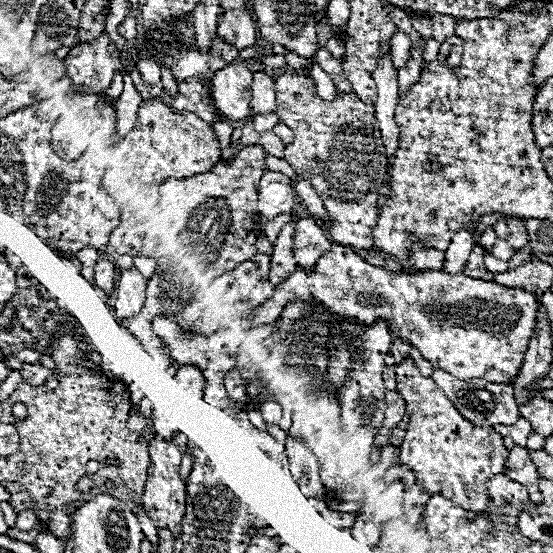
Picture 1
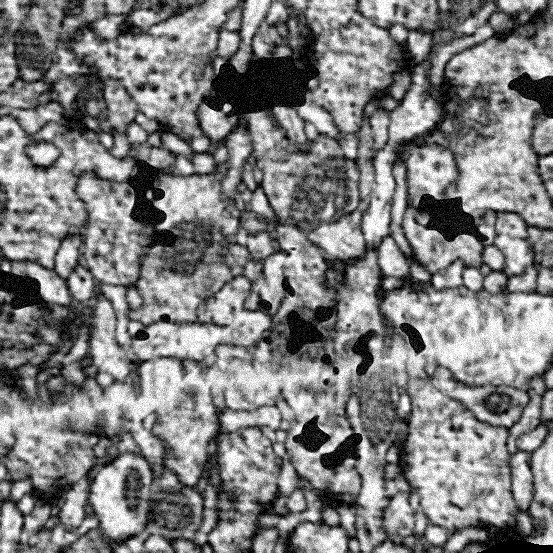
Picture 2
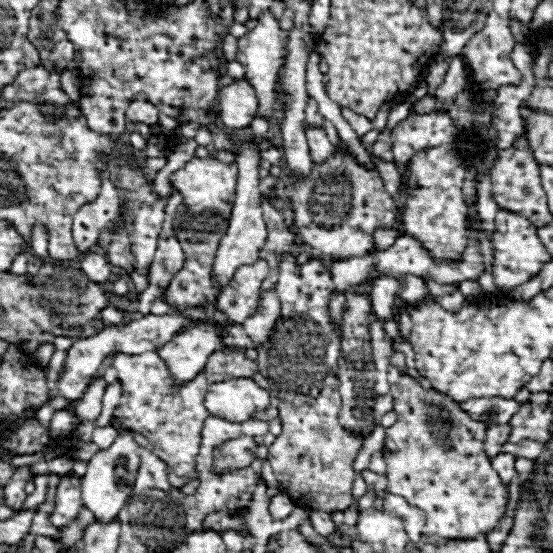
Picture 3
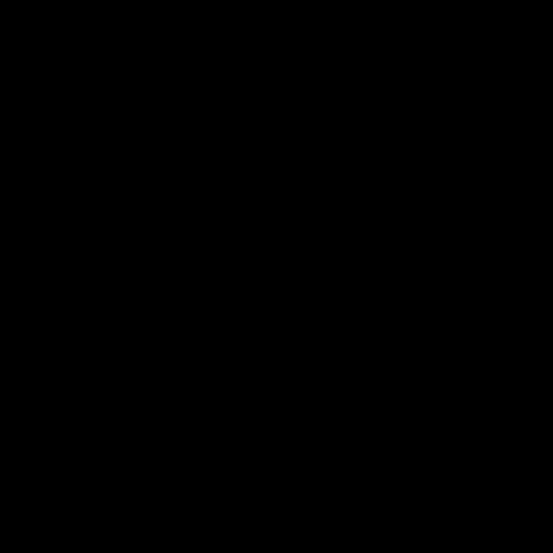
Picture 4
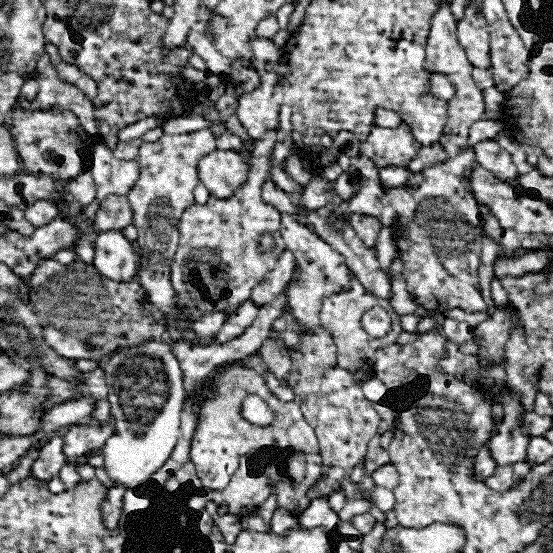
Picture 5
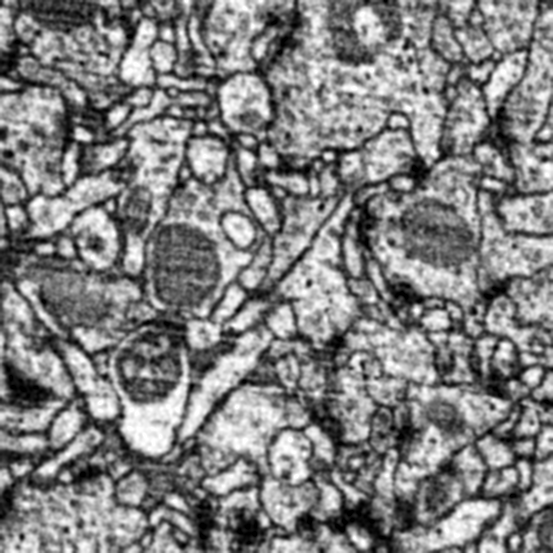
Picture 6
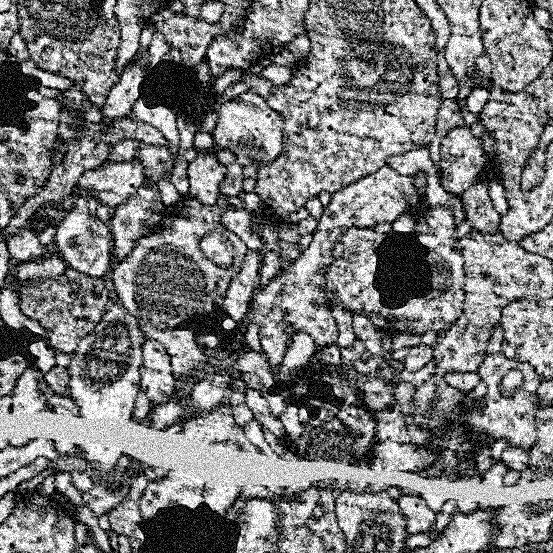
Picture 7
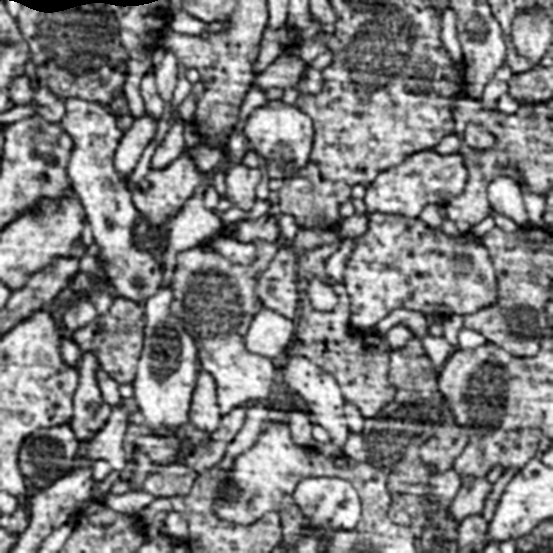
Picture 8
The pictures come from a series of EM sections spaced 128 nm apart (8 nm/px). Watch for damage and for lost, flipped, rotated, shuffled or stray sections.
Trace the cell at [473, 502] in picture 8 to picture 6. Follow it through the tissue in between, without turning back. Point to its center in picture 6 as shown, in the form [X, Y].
[494, 451]

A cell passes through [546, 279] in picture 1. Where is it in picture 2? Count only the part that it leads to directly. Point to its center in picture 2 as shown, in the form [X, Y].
[527, 283]

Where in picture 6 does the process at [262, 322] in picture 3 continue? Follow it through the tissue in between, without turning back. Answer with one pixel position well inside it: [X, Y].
[287, 369]

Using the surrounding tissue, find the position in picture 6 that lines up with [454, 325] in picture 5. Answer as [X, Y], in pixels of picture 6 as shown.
[431, 313]

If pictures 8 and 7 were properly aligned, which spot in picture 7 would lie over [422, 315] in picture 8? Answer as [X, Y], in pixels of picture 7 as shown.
[378, 326]

